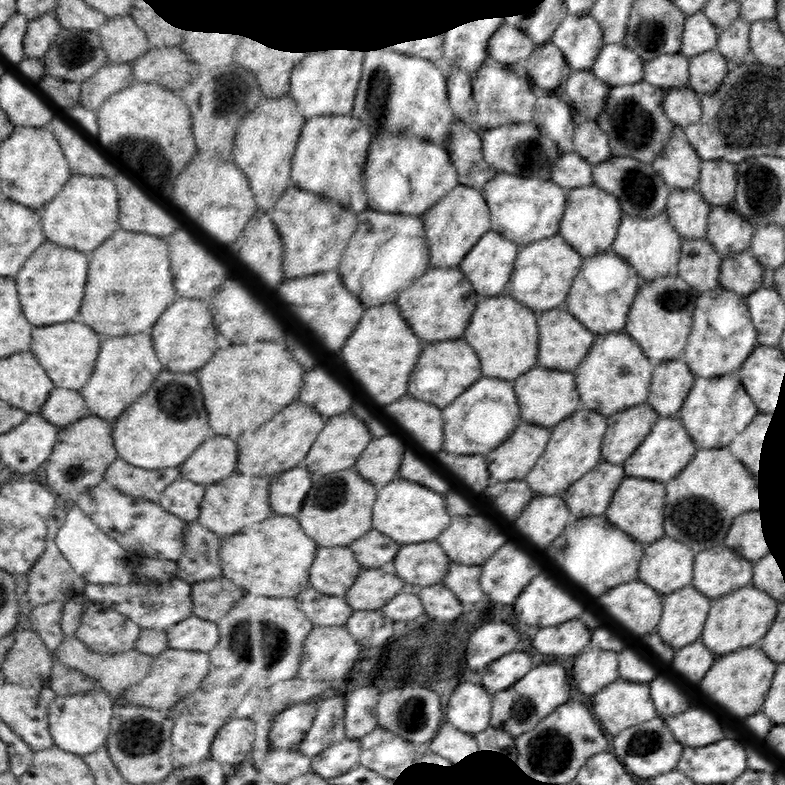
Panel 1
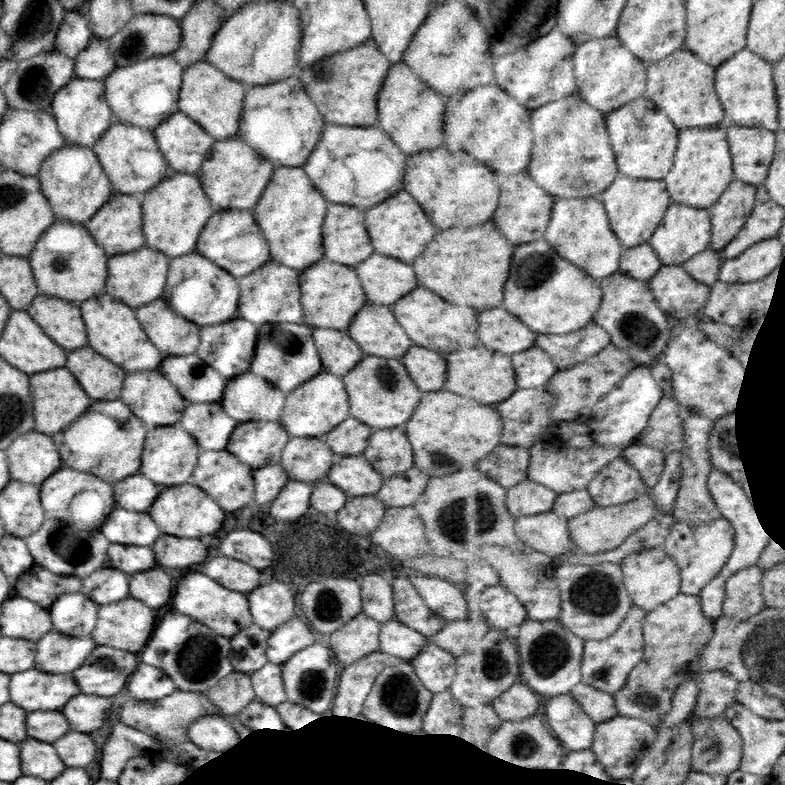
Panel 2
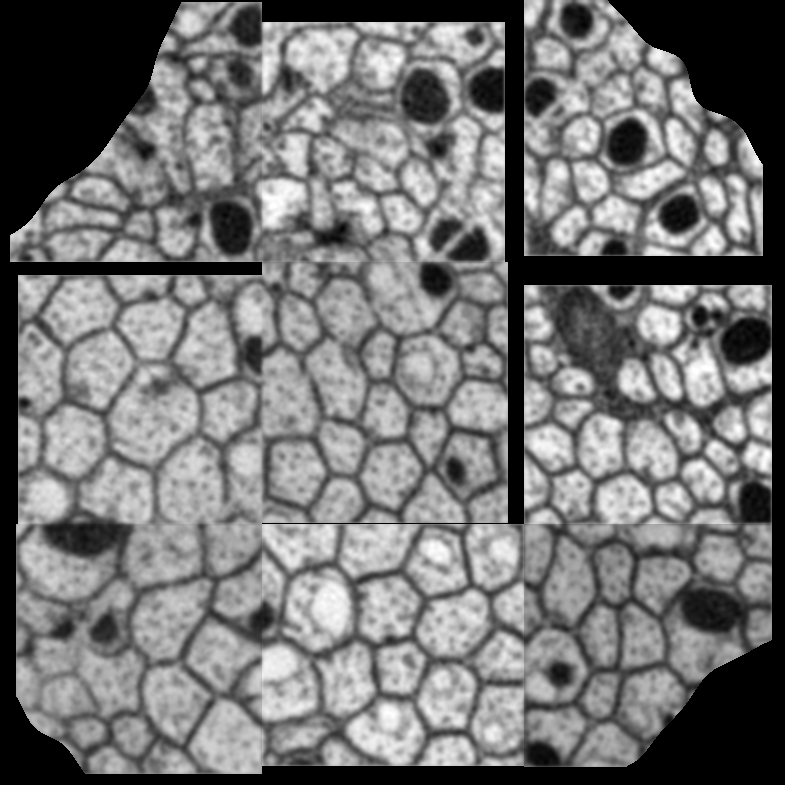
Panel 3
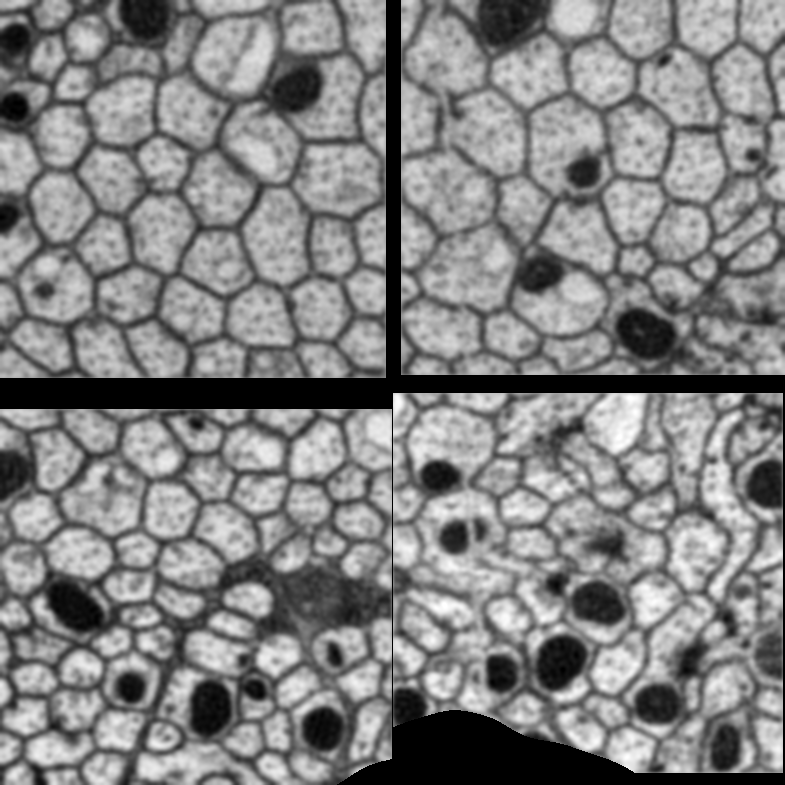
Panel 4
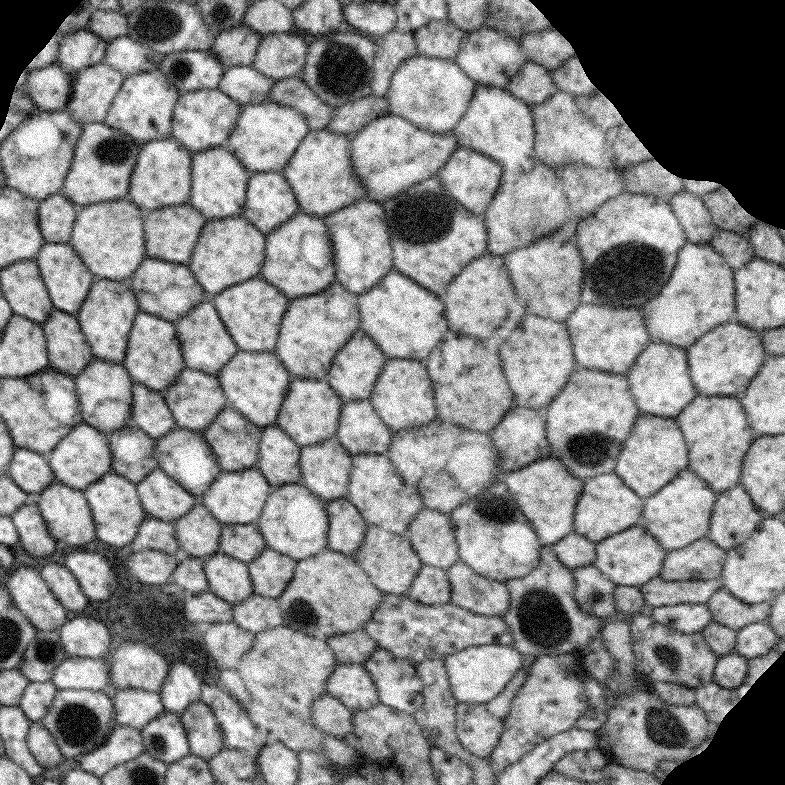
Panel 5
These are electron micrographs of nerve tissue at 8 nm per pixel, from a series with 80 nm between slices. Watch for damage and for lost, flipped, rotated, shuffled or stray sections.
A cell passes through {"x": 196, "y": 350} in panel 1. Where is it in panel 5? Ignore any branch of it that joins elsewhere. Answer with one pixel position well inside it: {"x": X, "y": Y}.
{"x": 521, "y": 438}

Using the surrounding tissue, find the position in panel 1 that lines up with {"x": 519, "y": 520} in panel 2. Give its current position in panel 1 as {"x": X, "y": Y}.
{"x": 207, "y": 654}

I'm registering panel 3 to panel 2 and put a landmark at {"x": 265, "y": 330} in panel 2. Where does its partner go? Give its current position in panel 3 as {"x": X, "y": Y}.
{"x": 464, "y": 496}

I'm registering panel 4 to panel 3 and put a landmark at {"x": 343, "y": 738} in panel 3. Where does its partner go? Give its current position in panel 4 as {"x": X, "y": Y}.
{"x": 146, "y": 77}

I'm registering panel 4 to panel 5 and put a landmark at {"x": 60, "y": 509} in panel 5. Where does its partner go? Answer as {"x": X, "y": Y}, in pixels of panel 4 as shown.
{"x": 184, "y": 563}

